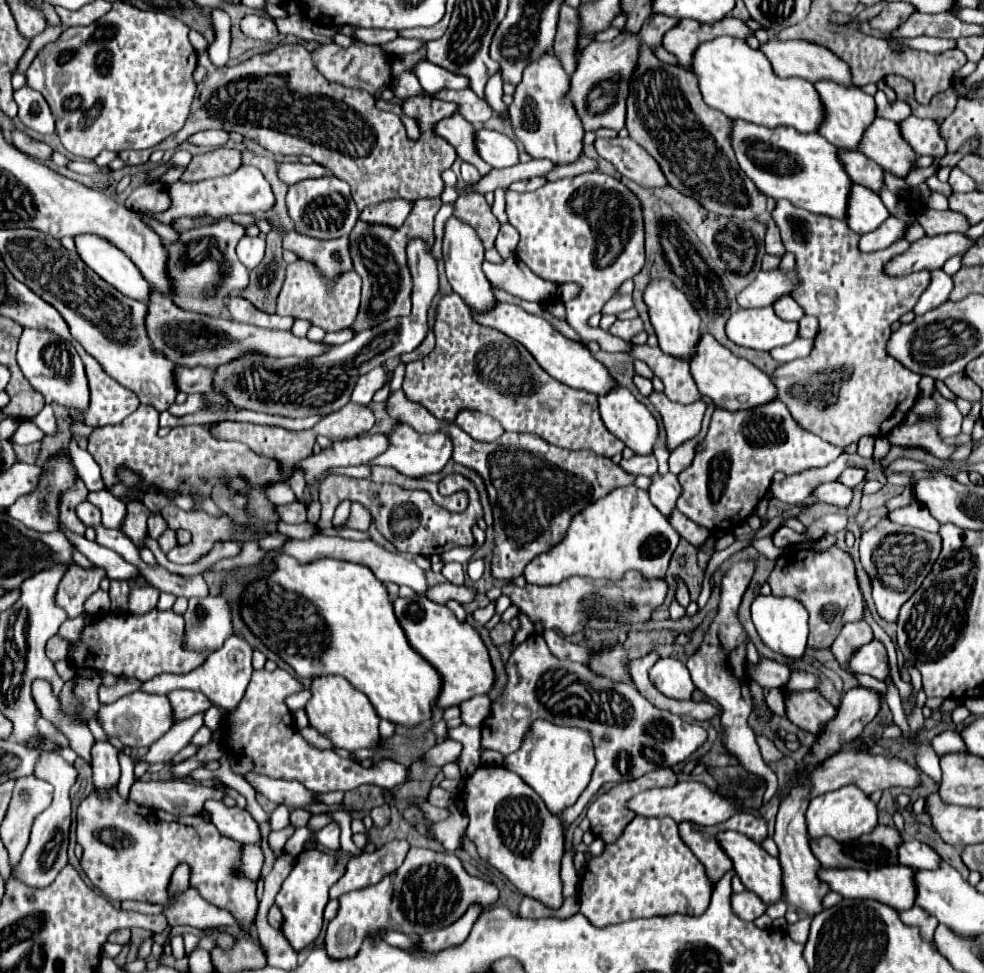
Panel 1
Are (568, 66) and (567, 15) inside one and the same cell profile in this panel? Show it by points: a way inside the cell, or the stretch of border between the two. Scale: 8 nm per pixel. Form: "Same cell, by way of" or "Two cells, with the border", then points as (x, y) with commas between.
Same cell, by way of (569, 41)

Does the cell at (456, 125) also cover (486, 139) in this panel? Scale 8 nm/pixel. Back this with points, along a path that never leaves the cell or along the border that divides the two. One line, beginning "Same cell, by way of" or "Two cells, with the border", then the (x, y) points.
Two cells, with the border (476, 127), (477, 152), (479, 152), (479, 156), (481, 156), (481, 158), (483, 158), (483, 160), (487, 164), (490, 164), (492, 166), (492, 169)

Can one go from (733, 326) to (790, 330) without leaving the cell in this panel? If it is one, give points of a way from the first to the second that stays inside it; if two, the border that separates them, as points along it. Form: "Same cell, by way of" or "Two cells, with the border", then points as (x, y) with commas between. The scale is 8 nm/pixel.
Same cell, by way of (762, 324)

